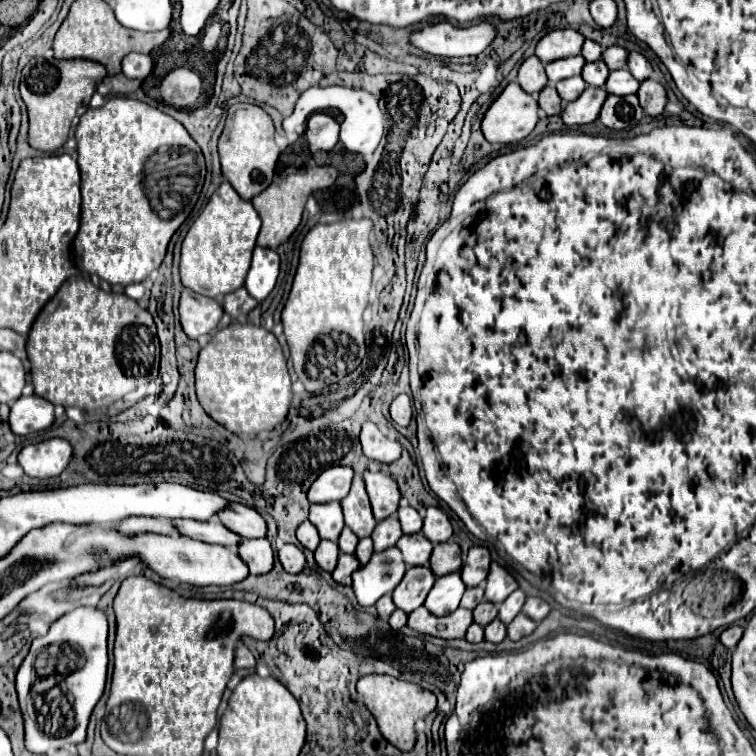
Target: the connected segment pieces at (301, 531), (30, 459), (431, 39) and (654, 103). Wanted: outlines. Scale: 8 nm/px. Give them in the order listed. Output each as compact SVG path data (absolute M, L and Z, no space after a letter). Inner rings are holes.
M304 521L298 529L296 529L296 539L302 543L302 547L314 551L320 543L320 537L318 537L318 531L316 527L310 523L310 521Z
M48 439L42 443L26 445L20 455L18 463L28 477L48 479L60 475L72 459L72 445L66 439Z
M450 23L426 25L422 31L416 31L410 41L438 57L470 57L482 53L492 39L496 37L496 29L490 23L478 23L470 27L454 27Z
M652 79L640 83L638 97L640 97L640 105L642 105L642 109L644 109L646 115L650 115L650 117L658 117L658 115L662 115L666 103L668 103L666 89L664 89L660 83L652 81Z

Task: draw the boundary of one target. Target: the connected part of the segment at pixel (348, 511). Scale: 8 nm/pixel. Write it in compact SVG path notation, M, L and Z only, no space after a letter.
M354 475L352 489L350 489L350 493L340 501L340 505L342 505L342 511L344 511L344 521L346 521L346 525L348 525L360 539L372 535L372 531L374 531L374 527L376 527L376 519L374 519L372 509L370 509L370 501L368 501L368 495L366 495L366 489L364 489L362 475Z

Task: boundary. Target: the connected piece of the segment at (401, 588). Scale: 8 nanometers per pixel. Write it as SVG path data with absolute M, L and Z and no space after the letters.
M426 565L408 569L402 583L396 587L396 591L392 595L396 607L400 607L406 613L412 613L414 609L418 609L424 603L428 591L432 589L434 581L436 581L436 577L430 571L430 567L426 567Z

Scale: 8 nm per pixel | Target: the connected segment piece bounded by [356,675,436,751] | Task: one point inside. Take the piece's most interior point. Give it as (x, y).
(397, 705)

